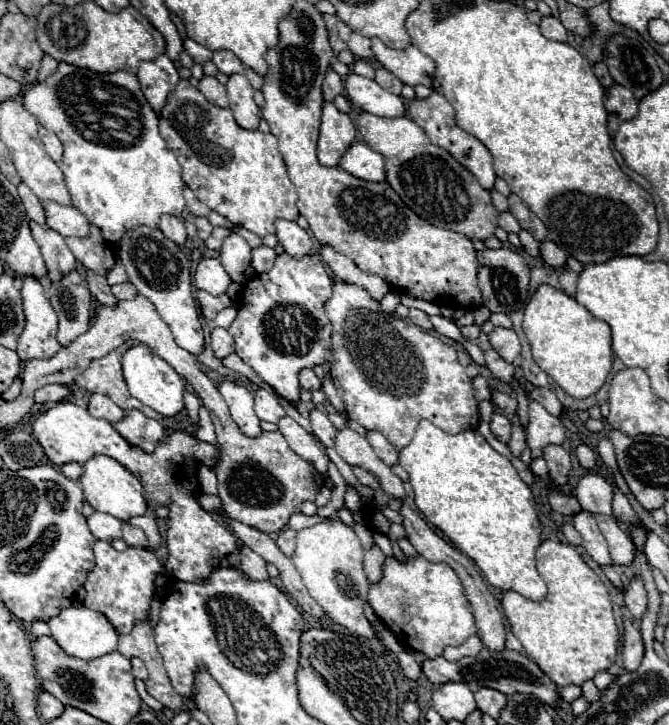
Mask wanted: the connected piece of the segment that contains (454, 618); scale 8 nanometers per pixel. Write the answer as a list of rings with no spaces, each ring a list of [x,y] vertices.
[[[388,556],[382,566],[382,578],[370,584],[368,602],[402,646],[422,652],[426,658],[436,658],[446,646],[458,646],[478,634],[470,602],[456,572],[448,564],[430,562],[422,556],[406,560]]]

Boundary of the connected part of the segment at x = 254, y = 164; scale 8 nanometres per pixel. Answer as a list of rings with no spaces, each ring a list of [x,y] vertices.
[[[180,80],[160,114],[160,134],[182,166],[186,186],[214,212],[258,236],[274,234],[274,220],[298,220],[296,186],[286,174],[274,134],[240,128],[228,108],[210,104],[188,80]]]

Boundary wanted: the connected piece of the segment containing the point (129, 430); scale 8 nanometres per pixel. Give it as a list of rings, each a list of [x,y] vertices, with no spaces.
[[[128,410],[124,420],[114,424],[116,432],[130,444],[144,452],[154,452],[156,444],[166,438],[166,430],[158,420],[144,416],[140,410]]]

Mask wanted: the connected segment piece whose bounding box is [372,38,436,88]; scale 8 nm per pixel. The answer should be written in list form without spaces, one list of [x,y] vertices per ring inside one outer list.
[[[372,38],[372,50],[376,54],[376,60],[396,74],[404,84],[408,86],[432,86],[432,78],[436,72],[436,64],[430,56],[422,54],[414,44],[410,44],[404,50],[392,50],[382,44],[382,40]]]

